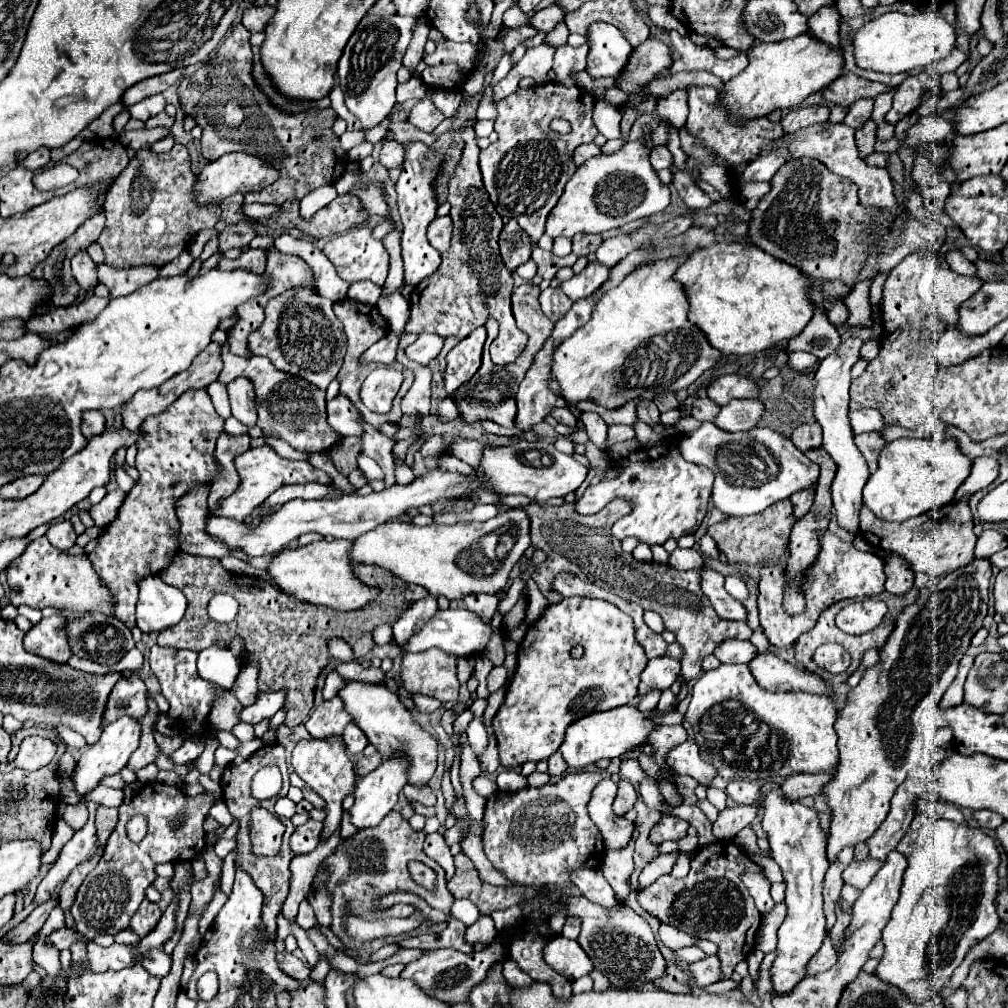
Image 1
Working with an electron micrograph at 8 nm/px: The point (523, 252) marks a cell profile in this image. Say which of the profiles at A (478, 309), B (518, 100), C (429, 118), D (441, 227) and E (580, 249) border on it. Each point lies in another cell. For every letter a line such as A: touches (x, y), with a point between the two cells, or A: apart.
A: touches (500, 253)
B: touches (521, 228)
C: apart
D: apart
E: apart

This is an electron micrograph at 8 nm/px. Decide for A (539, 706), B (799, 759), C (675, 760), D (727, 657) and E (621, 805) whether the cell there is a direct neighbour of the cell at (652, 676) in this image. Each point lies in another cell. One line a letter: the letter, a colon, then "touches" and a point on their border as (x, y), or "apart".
A: touches (639, 680)
B: apart
C: apart
D: apart
E: apart

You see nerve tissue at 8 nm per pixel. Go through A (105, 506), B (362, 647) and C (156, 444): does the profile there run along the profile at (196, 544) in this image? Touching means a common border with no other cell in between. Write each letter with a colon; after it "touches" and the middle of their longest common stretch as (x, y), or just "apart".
A: apart
B: touches (200, 555)
C: touches (178, 514)

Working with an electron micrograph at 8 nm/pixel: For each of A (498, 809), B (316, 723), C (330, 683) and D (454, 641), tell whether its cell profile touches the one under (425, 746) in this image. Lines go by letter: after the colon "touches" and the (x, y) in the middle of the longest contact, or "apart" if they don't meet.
A: apart
B: touches (343, 707)
C: touches (340, 687)
D: apart

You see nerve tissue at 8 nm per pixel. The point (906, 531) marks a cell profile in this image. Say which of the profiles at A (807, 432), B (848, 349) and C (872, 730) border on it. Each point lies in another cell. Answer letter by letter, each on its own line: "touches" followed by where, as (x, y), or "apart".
A: apart
B: touches (858, 519)
C: touches (954, 569)

